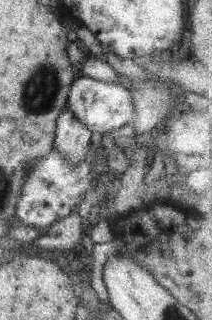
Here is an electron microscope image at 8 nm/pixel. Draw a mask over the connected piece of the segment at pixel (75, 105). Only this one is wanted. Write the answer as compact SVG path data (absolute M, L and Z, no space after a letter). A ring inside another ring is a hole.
M83 76L73 80L67 94L66 105L89 131L97 131L101 134L115 133L119 127L130 124L135 115L134 103L127 88L121 84L102 82Z

